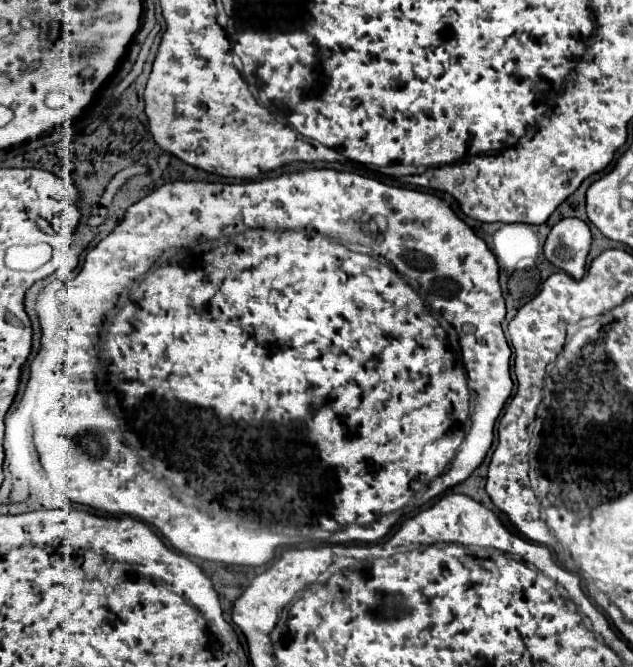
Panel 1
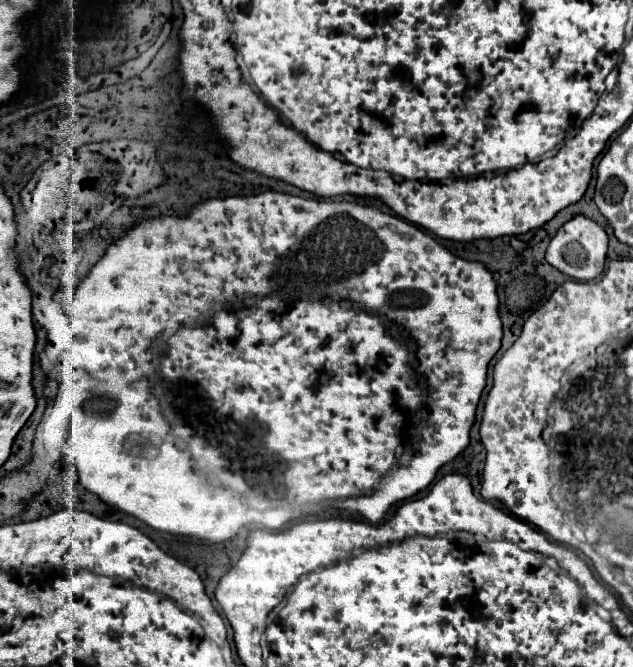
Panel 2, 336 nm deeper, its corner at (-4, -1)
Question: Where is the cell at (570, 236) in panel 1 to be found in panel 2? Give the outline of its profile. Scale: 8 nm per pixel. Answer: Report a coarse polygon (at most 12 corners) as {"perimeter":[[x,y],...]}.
{"perimeter":[[576,215],[552,237],[546,261],[592,281],[604,271],[608,235]]}

